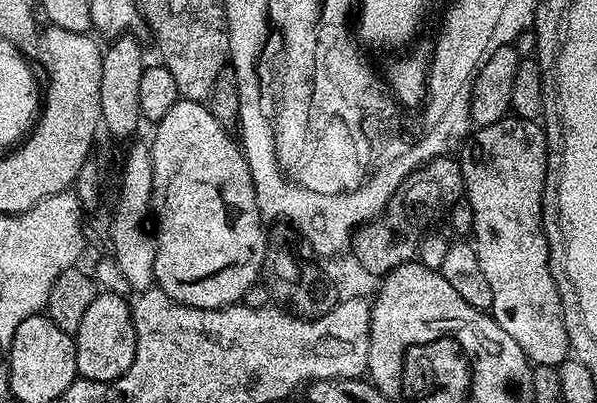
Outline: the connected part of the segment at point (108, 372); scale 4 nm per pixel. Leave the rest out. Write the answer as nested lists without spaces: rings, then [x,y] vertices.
[[[101,290],[90,301],[76,334],[76,373],[79,378],[112,383],[130,369],[136,348],[132,305],[125,296]]]

